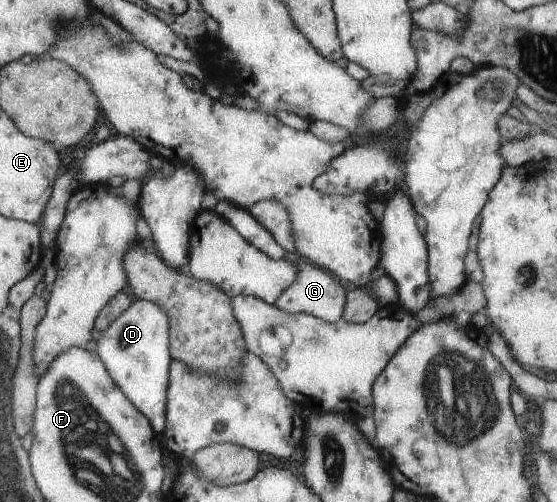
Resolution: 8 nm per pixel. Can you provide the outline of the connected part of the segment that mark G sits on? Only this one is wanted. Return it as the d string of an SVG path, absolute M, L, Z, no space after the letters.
M301 258L293 265L297 269L295 281L286 290L283 290L274 305L285 313L306 313L326 322L335 323L342 319L344 303L346 302L344 287L324 269L316 268Z

